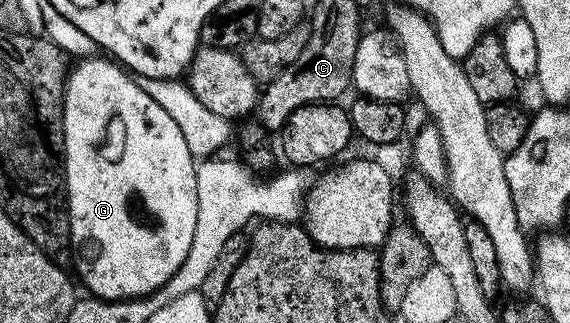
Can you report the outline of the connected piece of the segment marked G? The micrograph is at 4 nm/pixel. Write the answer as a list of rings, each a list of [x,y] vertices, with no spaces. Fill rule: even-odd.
[[[82,58],[73,65],[72,71],[66,77],[66,101],[62,104],[62,137],[64,138],[64,171],[66,174],[66,194],[70,210],[69,243],[76,255],[73,257],[73,267],[78,267],[77,279],[89,295],[99,300],[139,300],[142,296],[150,296],[188,258],[188,250],[192,250],[192,234],[196,234],[196,159],[188,150],[188,142],[180,132],[180,127],[173,121],[172,114],[168,114],[160,103],[147,94],[141,83],[127,69],[110,58]]]

